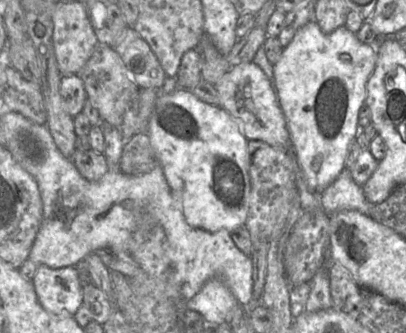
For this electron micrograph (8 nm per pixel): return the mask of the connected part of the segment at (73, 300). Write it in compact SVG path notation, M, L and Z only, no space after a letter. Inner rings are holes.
M39 265L32 285L41 306L52 314L74 315L83 304L83 287L75 266L52 269L45 265Z

